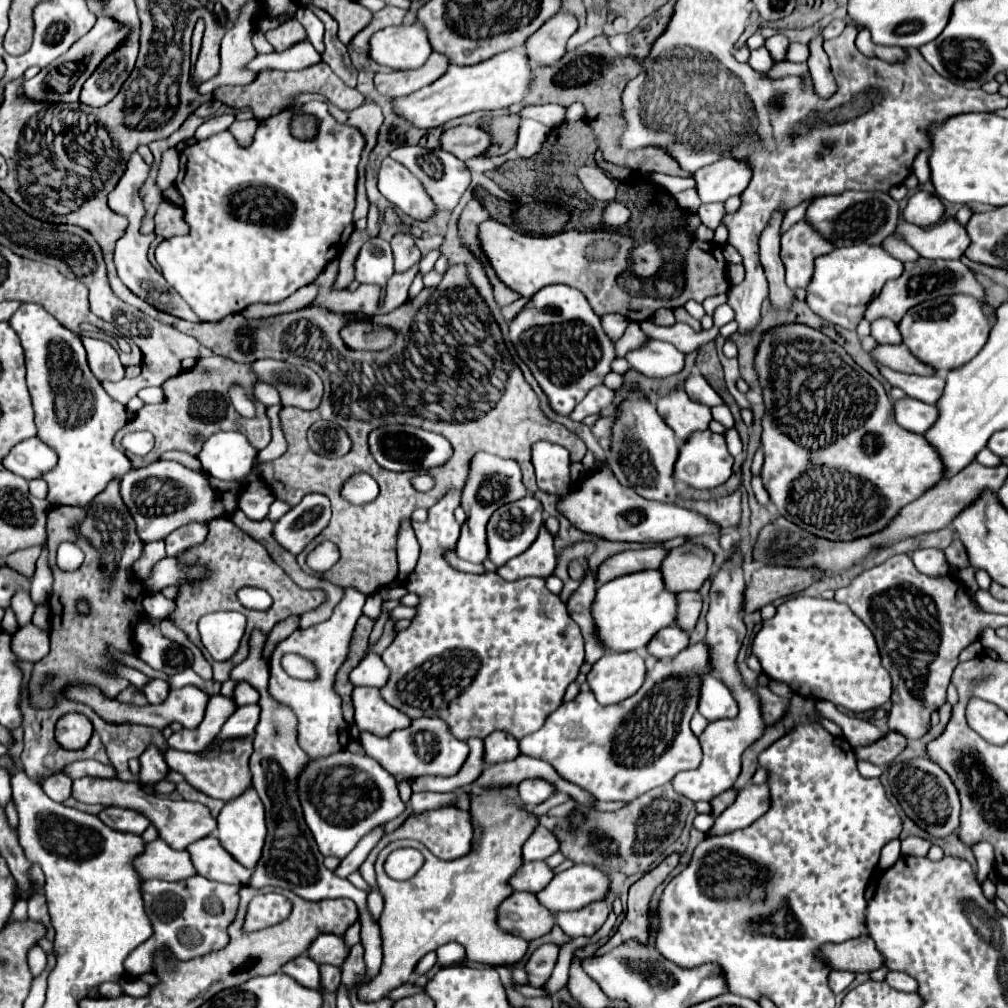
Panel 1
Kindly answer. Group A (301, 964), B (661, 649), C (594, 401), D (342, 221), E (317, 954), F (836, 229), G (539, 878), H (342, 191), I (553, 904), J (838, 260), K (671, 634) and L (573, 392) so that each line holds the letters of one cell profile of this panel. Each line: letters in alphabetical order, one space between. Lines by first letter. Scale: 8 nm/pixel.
A
B K
C
D H
E
F
G
I
J
L

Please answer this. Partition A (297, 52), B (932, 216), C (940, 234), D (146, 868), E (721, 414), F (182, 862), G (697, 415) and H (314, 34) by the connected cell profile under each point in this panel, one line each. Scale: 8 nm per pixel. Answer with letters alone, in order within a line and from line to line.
A
B
C
D F
E
G
H

